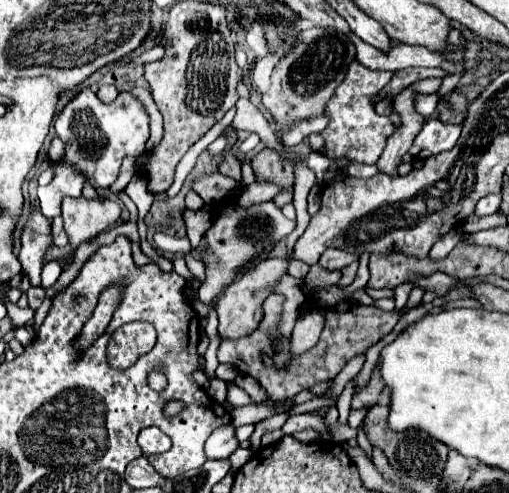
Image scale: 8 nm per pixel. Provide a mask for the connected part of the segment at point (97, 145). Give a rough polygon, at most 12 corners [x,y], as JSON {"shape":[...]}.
{"shape":[[80,89],[58,113],[66,157],[38,187],[54,219],[84,175],[110,187],[126,155],[142,155],[148,115],[128,91],[104,105]]}

